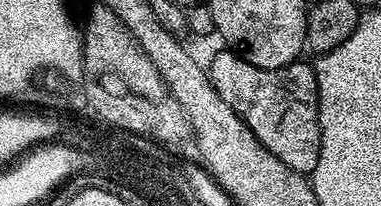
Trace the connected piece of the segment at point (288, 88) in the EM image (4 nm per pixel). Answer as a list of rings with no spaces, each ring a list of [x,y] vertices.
[[[225,49],[206,70],[218,97],[238,113],[268,152],[290,169],[310,173],[314,165],[318,165],[320,110],[316,68],[311,62],[304,62],[297,61],[278,69],[262,69],[235,51]]]

